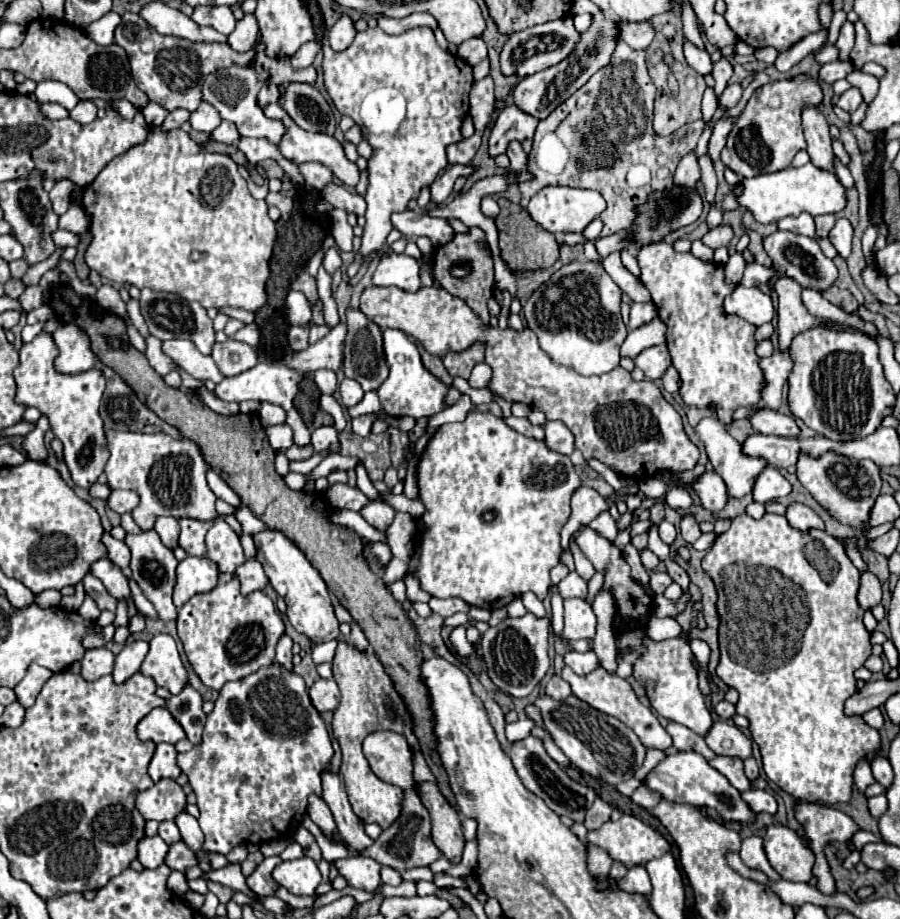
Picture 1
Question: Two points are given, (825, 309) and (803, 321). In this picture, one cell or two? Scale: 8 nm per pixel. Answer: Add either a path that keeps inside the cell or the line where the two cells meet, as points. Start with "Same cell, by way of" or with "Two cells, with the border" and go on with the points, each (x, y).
Two cells, with the border (803, 289), (801, 294), (802, 303), (804, 303), (804, 307), (812, 315), (853, 325), (867, 331), (869, 334)

